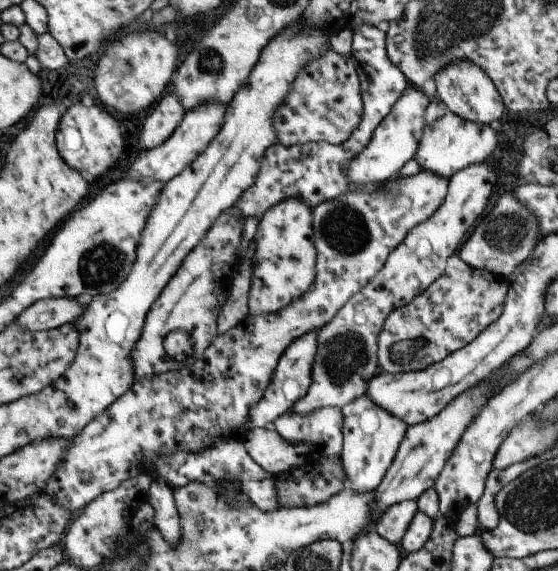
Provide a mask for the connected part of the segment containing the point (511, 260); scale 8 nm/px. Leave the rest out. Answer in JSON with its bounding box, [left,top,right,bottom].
[457,192,539,278]

